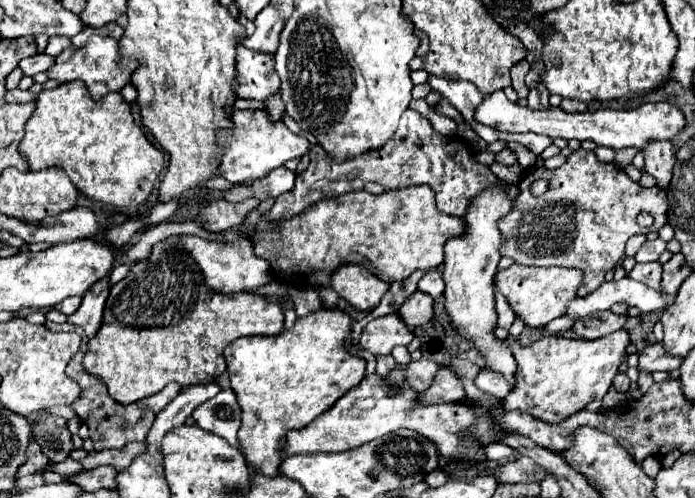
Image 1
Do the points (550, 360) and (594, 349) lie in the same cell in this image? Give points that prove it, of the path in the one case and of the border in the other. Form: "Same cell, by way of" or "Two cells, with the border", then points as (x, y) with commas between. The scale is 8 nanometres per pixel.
Same cell, by way of (572, 353)

